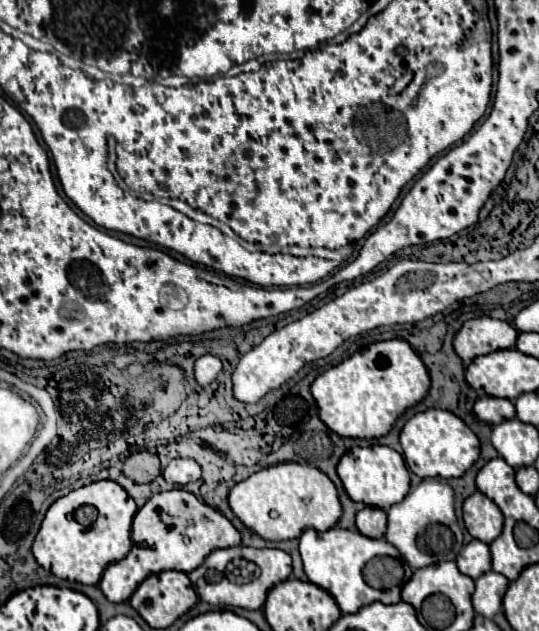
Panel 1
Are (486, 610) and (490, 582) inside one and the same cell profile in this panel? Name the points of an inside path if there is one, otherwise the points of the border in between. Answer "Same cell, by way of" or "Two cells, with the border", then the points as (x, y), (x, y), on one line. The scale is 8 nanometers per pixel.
Same cell, by way of (489, 594)

